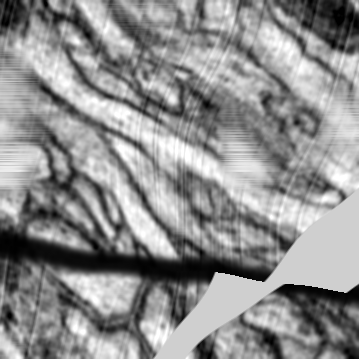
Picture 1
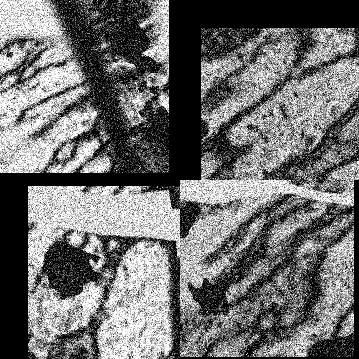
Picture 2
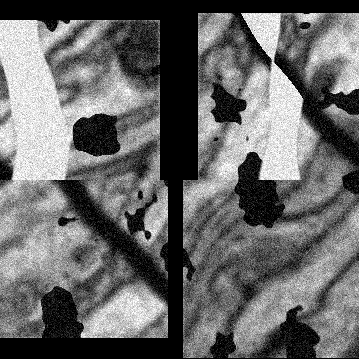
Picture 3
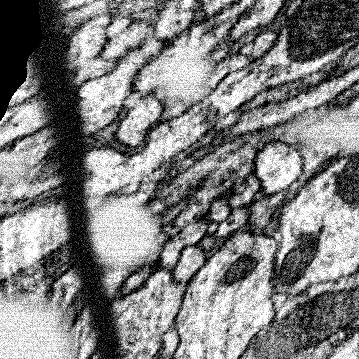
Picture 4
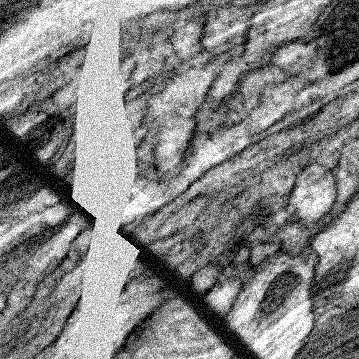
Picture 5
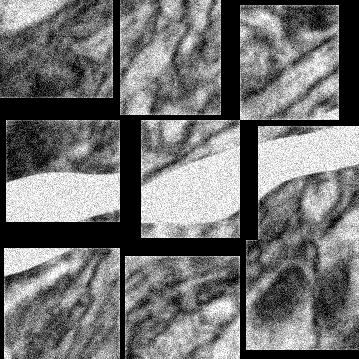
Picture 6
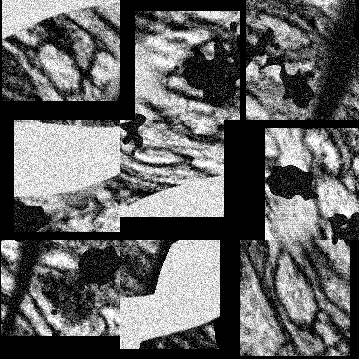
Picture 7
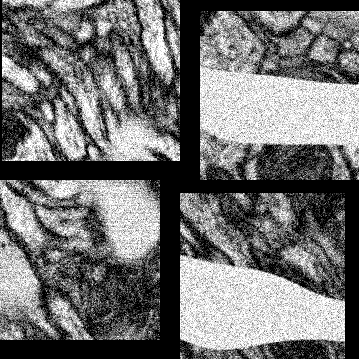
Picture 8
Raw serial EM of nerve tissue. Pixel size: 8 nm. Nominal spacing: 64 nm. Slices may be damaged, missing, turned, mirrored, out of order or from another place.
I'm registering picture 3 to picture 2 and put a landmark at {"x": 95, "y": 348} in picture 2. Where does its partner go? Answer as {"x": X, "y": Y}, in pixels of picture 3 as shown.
{"x": 219, "y": 147}

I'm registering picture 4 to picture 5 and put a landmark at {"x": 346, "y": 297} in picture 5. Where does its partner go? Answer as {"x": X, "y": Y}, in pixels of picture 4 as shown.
{"x": 306, "y": 294}

